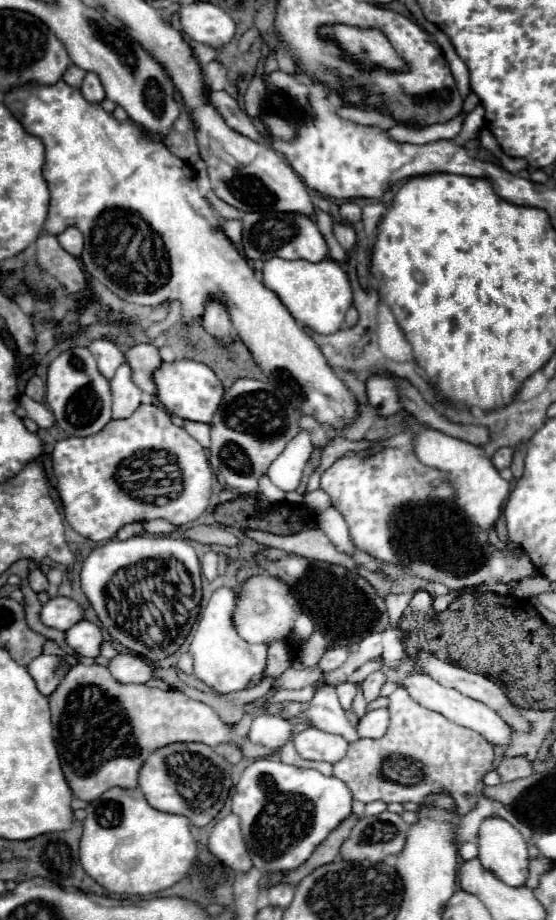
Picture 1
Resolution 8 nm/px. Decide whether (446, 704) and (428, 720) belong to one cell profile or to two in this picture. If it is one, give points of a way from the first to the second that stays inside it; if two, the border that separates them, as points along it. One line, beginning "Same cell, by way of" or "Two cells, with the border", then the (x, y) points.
Two cells, with the border (400, 685), (403, 685), (403, 688), (407, 689), (411, 698), (419, 704), (440, 712), (459, 726), (464, 726), (478, 732), (493, 746)

